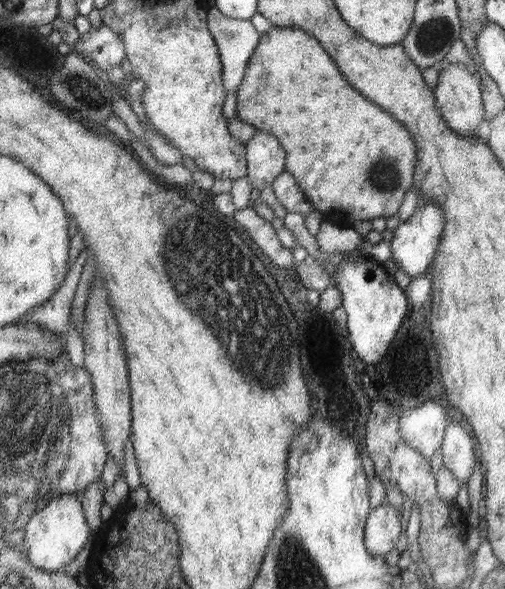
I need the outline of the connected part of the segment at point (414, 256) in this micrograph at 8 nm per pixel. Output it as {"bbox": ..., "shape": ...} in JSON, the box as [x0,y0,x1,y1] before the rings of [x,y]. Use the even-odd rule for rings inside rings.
{"bbox":[390,202,445,279],"shape":[[[423,202],[416,207],[415,212],[405,222],[400,222],[394,230],[394,237],[390,243],[391,258],[398,269],[405,270],[411,279],[424,275],[429,271],[429,264],[433,261],[437,249],[440,248],[441,233],[444,232],[445,218],[439,202]]]}

